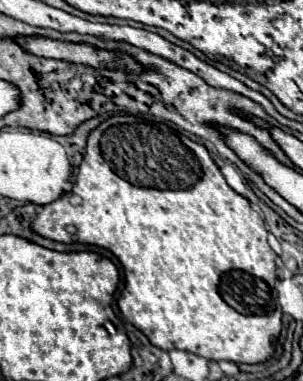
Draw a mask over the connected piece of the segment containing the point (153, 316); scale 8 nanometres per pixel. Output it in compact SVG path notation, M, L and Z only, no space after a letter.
M116 114L106 118L96 130L90 132L86 154L78 166L76 182L71 192L64 193L58 200L38 208L36 218L32 220L32 230L48 240L56 242L82 242L82 244L94 244L100 248L110 250L122 264L126 286L118 298L118 308L122 316L136 326L154 346L162 350L186 350L194 352L208 360L232 360L236 364L258 364L266 362L274 354L274 342L282 330L282 310L276 304L276 290L274 290L274 268L276 268L276 252L268 244L268 232L264 226L264 220L258 212L250 208L250 202L236 194L224 180L218 166L212 162L208 150L184 134L178 134L174 128L168 128L164 122L156 122L152 118L144 116L132 116L132 114Z

